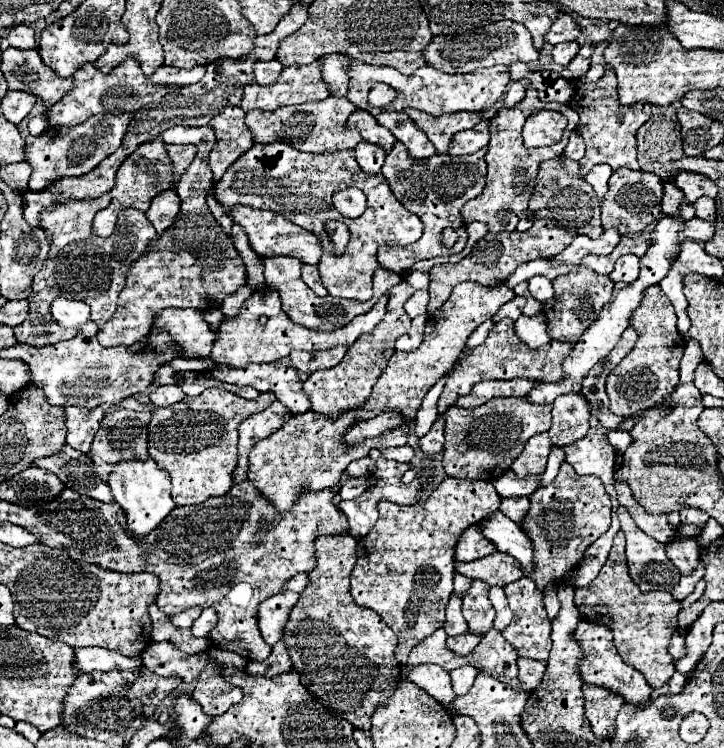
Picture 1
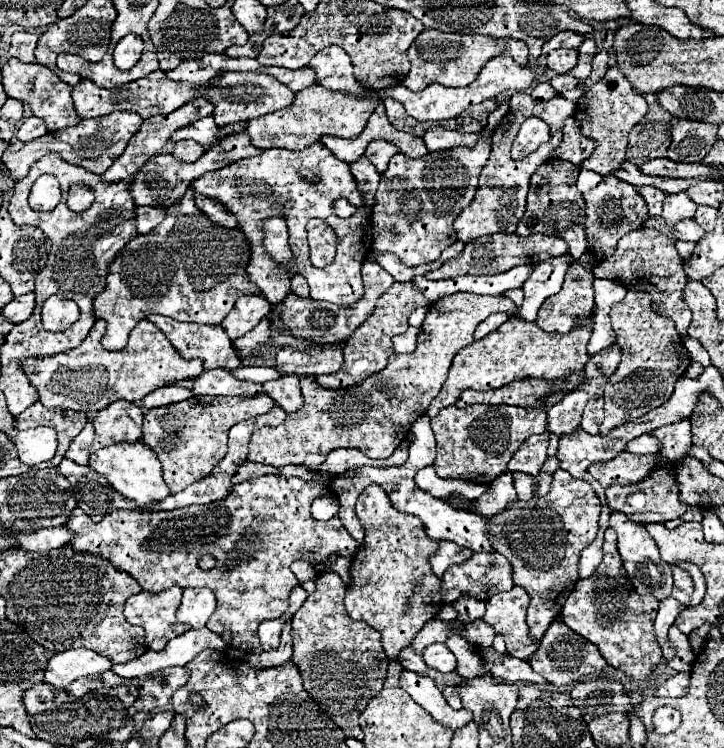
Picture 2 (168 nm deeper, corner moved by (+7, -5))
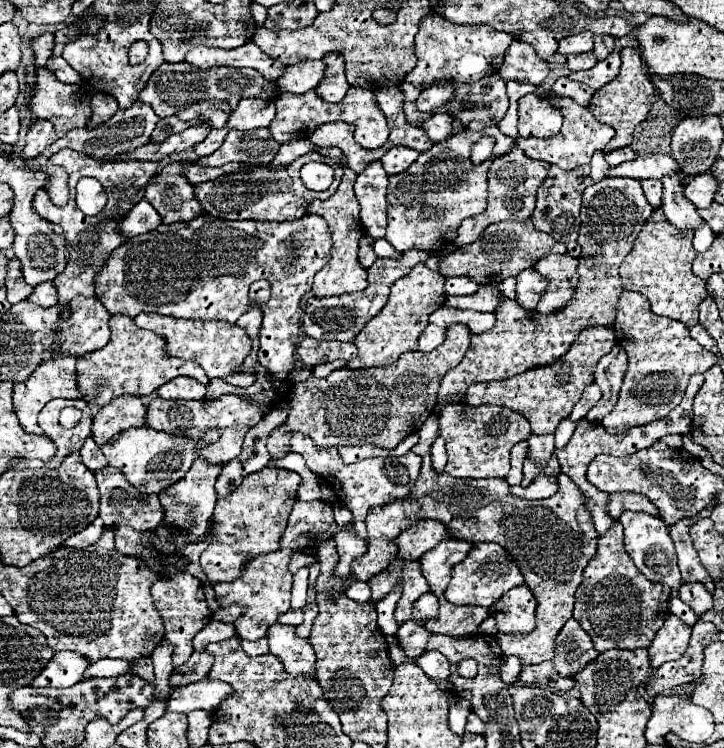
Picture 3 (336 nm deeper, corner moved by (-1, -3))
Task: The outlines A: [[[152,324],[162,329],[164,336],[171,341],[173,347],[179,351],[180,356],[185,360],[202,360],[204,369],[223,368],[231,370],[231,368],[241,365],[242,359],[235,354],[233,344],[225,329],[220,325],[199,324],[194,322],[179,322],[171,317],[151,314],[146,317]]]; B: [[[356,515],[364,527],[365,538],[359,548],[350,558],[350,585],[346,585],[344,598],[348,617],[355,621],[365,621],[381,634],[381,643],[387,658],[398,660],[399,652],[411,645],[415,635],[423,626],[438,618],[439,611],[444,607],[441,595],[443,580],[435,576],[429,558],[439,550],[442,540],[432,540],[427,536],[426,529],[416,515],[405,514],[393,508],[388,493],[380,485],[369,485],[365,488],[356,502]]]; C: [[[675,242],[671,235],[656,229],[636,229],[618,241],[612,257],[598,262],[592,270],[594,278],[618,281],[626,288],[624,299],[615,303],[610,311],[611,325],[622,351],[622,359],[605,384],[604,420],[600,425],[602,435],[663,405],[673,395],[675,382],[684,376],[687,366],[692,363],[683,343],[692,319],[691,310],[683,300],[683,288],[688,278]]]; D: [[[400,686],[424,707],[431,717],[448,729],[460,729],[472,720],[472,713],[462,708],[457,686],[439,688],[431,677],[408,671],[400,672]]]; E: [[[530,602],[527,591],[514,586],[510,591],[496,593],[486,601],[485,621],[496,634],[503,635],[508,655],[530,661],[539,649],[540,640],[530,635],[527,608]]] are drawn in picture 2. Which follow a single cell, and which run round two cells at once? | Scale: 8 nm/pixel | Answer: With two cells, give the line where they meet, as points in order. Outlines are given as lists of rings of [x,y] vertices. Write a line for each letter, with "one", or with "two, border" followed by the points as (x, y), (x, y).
A: one
B: one
C: two, border (626, 290), (643, 290), (650, 297), (652, 305), (673, 322), (676, 332), (682, 338)
D: two, border (442, 688), (441, 693), (445, 701), (452, 708), (461, 708)
E: one

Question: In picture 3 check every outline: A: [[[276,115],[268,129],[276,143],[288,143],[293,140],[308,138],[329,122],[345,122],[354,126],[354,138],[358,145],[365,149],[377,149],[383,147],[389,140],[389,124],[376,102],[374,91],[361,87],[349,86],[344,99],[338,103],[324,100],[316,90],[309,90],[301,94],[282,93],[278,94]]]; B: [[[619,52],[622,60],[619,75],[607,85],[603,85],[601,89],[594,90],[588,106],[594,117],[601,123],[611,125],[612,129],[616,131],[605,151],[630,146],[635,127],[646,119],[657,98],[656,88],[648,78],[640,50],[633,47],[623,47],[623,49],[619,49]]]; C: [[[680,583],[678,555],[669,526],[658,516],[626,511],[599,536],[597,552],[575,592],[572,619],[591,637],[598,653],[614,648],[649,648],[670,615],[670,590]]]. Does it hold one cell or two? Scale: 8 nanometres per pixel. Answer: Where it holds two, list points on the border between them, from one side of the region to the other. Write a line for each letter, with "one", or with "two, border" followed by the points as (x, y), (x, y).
A: one
B: one
C: two, border (618, 520), (623, 530), (624, 550), (635, 566), (650, 580), (664, 583), (671, 588)

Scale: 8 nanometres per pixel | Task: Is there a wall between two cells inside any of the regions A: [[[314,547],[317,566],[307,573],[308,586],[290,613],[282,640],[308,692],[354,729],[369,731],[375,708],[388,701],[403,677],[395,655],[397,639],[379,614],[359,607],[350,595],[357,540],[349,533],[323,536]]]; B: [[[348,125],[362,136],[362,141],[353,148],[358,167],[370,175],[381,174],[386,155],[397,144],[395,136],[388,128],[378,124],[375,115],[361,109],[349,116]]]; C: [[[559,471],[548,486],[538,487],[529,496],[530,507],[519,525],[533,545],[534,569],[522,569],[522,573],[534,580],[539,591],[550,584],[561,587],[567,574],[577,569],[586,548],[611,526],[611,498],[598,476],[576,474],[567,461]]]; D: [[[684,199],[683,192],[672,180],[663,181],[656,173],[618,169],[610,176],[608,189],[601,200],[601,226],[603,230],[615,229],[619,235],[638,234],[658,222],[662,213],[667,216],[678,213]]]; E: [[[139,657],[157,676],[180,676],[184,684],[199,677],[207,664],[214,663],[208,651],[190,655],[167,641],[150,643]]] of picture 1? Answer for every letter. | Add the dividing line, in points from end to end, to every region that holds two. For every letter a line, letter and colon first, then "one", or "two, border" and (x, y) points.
A: one
B: two, border (362, 141), (375, 143), (387, 154)
C: one
D: two, border (663, 181), (660, 202), (662, 212)
E: one

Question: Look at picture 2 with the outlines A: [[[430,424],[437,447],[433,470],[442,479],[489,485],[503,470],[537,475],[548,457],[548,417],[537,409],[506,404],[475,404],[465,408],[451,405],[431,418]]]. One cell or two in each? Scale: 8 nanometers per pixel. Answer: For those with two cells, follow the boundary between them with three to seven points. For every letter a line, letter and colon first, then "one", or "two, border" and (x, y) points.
A: two, border (546, 430), (542, 433), (531, 434), (510, 457), (506, 464), (507, 469)

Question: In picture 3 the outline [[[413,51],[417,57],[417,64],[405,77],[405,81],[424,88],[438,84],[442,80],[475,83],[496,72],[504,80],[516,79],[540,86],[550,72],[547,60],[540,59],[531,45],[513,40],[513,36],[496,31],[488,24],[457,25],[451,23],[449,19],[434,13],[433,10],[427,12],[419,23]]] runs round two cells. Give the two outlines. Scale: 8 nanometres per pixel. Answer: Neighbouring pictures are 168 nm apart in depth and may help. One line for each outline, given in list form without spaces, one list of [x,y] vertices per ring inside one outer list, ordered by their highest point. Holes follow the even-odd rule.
[[[431,10],[419,23],[413,45],[417,64],[405,77],[405,81],[424,88],[438,84],[442,80],[475,83],[479,79],[498,72],[503,64],[507,48],[513,41],[513,36],[496,31],[488,24],[457,25]]]
[[[514,40],[504,56],[498,74],[504,80],[516,79],[520,82],[540,86],[550,70],[546,59],[540,59],[535,48],[523,41]]]

